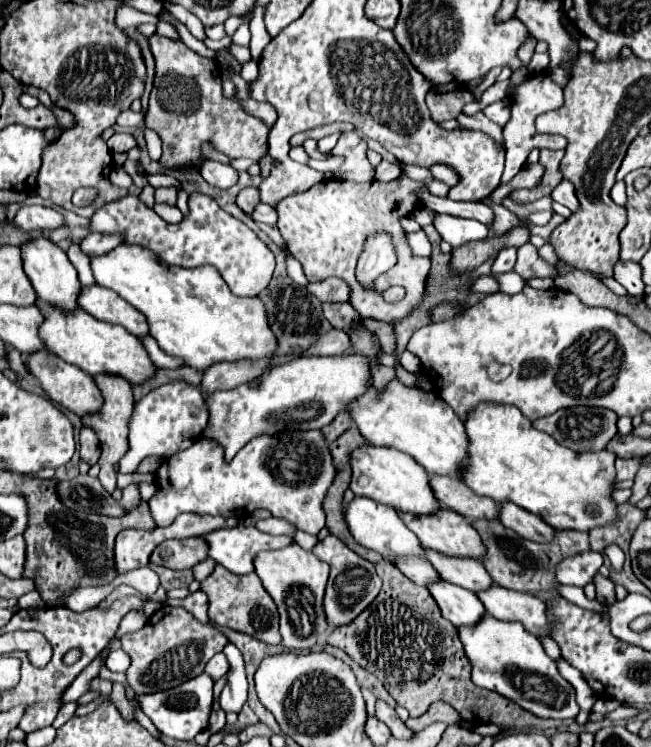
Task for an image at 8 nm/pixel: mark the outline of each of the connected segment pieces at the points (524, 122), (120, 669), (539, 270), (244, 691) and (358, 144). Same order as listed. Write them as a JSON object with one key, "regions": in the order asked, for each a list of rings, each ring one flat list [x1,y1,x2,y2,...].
{"regions":[[[528,77,518,89,516,93,512,95,512,117,508,121,508,125,504,127,504,141,506,141,506,169,504,169,504,185,520,171,520,167,524,165,528,153,538,147,538,149,564,149,566,147,566,139,562,135,544,135,544,133,538,133,536,127,534,127,534,119,540,115,540,113,546,113,550,111,550,93,546,93,546,77]],[[116,649,116,651,112,651,112,653,108,655,106,667,108,667,110,671,116,671,116,673,126,673,128,665,130,665,130,659,128,659,128,655,126,655,122,649]],[[526,243,526,245,522,245,518,249,518,259,516,259,514,271,522,279,532,279,532,277,550,277,550,279,556,279,556,277,560,277,558,269,554,269,544,259,540,259,540,255,536,253,536,247,532,243]],[[232,643,224,645,224,655,230,661,230,679,220,693,220,707,224,713,240,713,248,699,248,681,244,673,244,659]],[[356,131,342,133,336,146,332,149,332,155,344,155,346,157,346,161,344,161,344,165,336,177,356,181,356,183,376,181,374,167,370,165,368,157,366,157,366,143,360,139,360,135]]]}

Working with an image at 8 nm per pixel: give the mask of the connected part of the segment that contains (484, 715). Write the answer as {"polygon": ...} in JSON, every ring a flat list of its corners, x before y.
{"polygon":[[388,561,376,563,376,573,382,579,382,589,380,589,378,597,352,623,336,627,330,633,328,643,346,651,360,667,364,667,366,671,376,675,382,681,382,685,386,687,386,691,394,697,394,701,408,709,410,717,420,717,430,707,430,703,434,703,434,701,446,701,460,713,460,717,464,721,468,721,468,723,494,723,494,725,500,725,502,731,556,729,560,725,572,725,574,723,572,719,568,719,568,721,536,719,534,715,530,715,522,707,516,707,516,703,504,699,502,695,476,687,472,683,472,675,470,675,472,665,464,653,462,641,458,637,458,629,452,623,448,623,448,619,442,617,440,607,434,601,434,597,428,593,428,589,414,585,400,569,396,569]]}

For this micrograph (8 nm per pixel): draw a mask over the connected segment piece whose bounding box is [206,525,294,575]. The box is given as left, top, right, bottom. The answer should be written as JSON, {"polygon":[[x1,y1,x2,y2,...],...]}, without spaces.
{"polygon":[[236,525,230,529,212,531,206,539,210,545,210,557,236,575,252,573,252,561,260,551,282,549,294,543,288,535,268,535,258,531,254,525]]}

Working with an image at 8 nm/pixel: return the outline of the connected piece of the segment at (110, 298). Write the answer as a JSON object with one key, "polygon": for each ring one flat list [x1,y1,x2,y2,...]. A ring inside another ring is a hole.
{"polygon":[[84,287,80,293,80,305,86,313,94,315,98,321,106,321,112,325,122,325,136,337,148,337,148,321,146,317,132,307,128,301,120,299,114,291,106,287]]}

